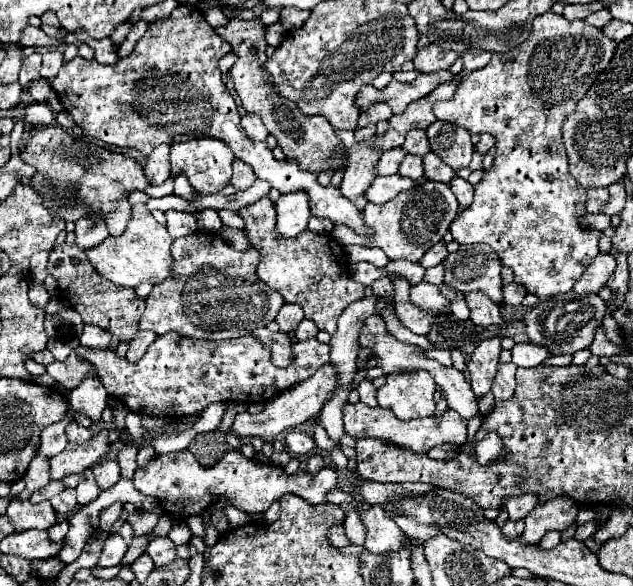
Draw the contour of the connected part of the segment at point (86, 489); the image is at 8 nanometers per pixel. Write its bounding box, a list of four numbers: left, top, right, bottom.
[76,469,100,505]

